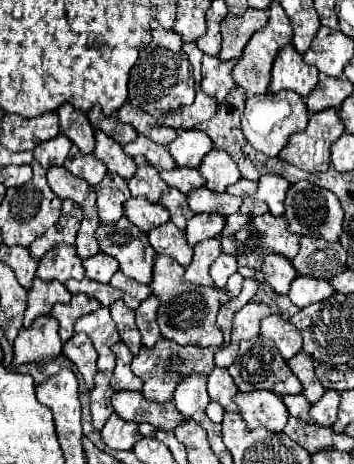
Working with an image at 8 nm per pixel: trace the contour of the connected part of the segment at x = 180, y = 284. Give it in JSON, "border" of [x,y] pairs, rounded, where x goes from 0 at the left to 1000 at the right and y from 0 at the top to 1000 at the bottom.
{"border":[[[446,552],[435,560],[435,603],[424,612],[435,638],[452,642],[446,664],[446,703],[463,728],[480,728],[503,741],[548,741],[548,746],[605,746],[621,750],[633,737],[633,724],[621,707],[610,703],[610,672],[616,664],[650,647],[650,638],[669,638],[684,621],[686,597],[658,591],[641,606],[647,619],[576,621],[559,612],[537,612],[520,603],[520,578],[492,565],[480,552]]]}

